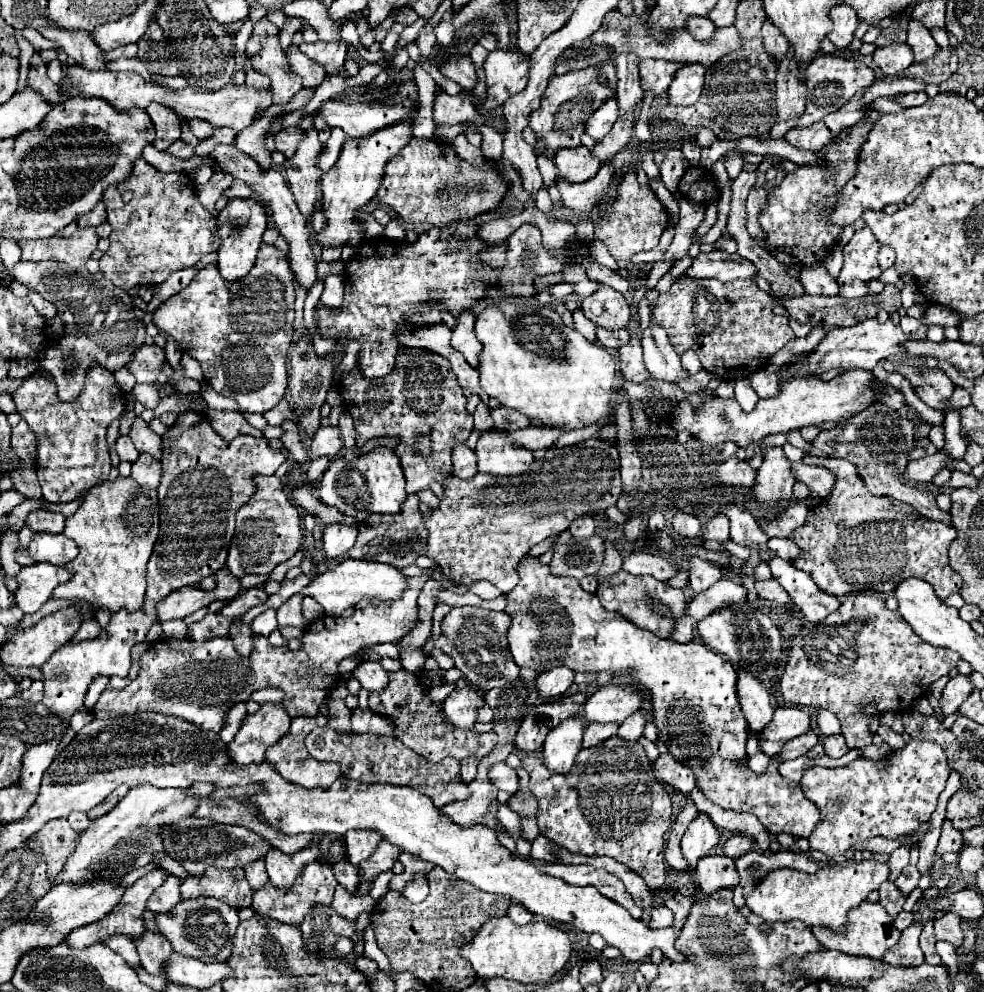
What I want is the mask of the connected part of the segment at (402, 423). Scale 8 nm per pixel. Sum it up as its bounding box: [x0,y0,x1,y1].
[339,347,473,493]

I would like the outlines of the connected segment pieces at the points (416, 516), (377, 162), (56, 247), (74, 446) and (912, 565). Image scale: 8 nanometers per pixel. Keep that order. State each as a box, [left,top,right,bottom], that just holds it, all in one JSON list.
[[347,497,427,569],[317,113,413,247],[19,227,97,269],[13,365,127,503],[791,455,961,599]]

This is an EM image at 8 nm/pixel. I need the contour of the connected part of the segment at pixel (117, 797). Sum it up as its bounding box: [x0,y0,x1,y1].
[87,785,127,819]

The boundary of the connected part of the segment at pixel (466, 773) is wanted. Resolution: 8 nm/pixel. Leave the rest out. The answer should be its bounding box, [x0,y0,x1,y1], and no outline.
[461,759,479,785]

